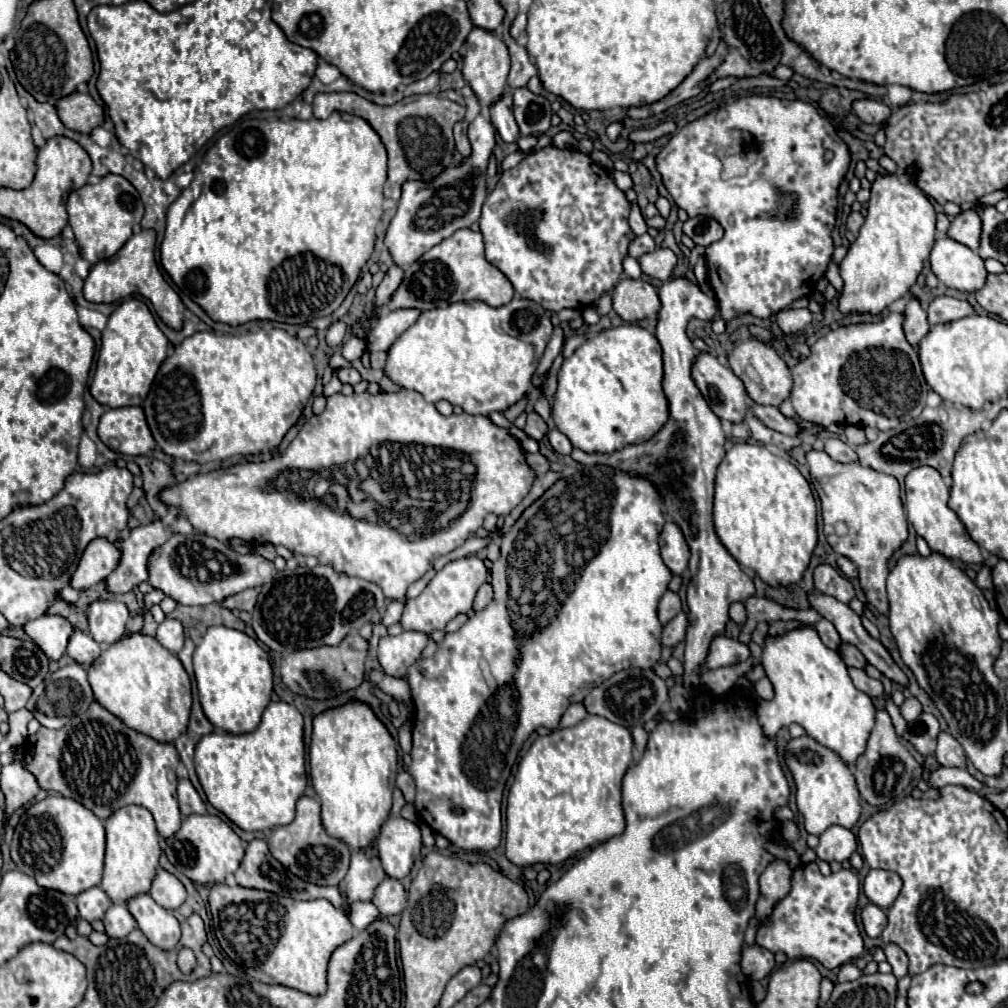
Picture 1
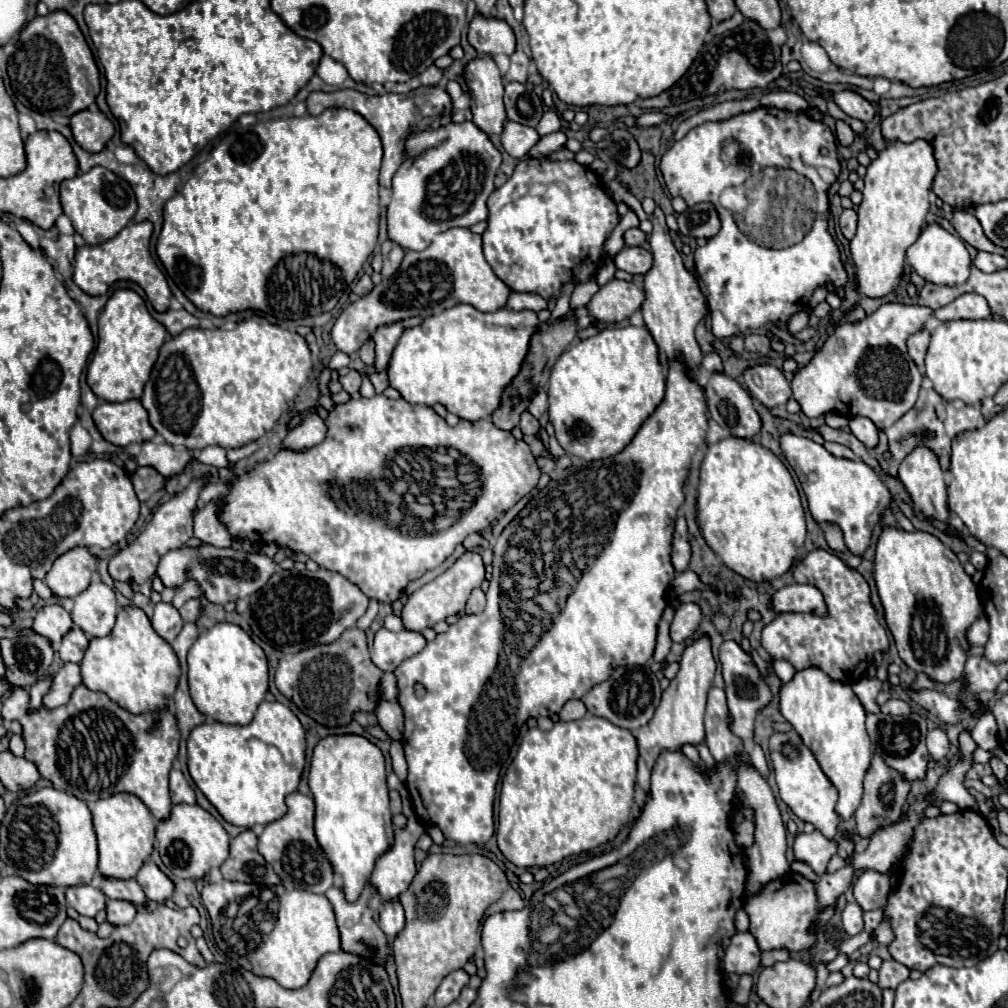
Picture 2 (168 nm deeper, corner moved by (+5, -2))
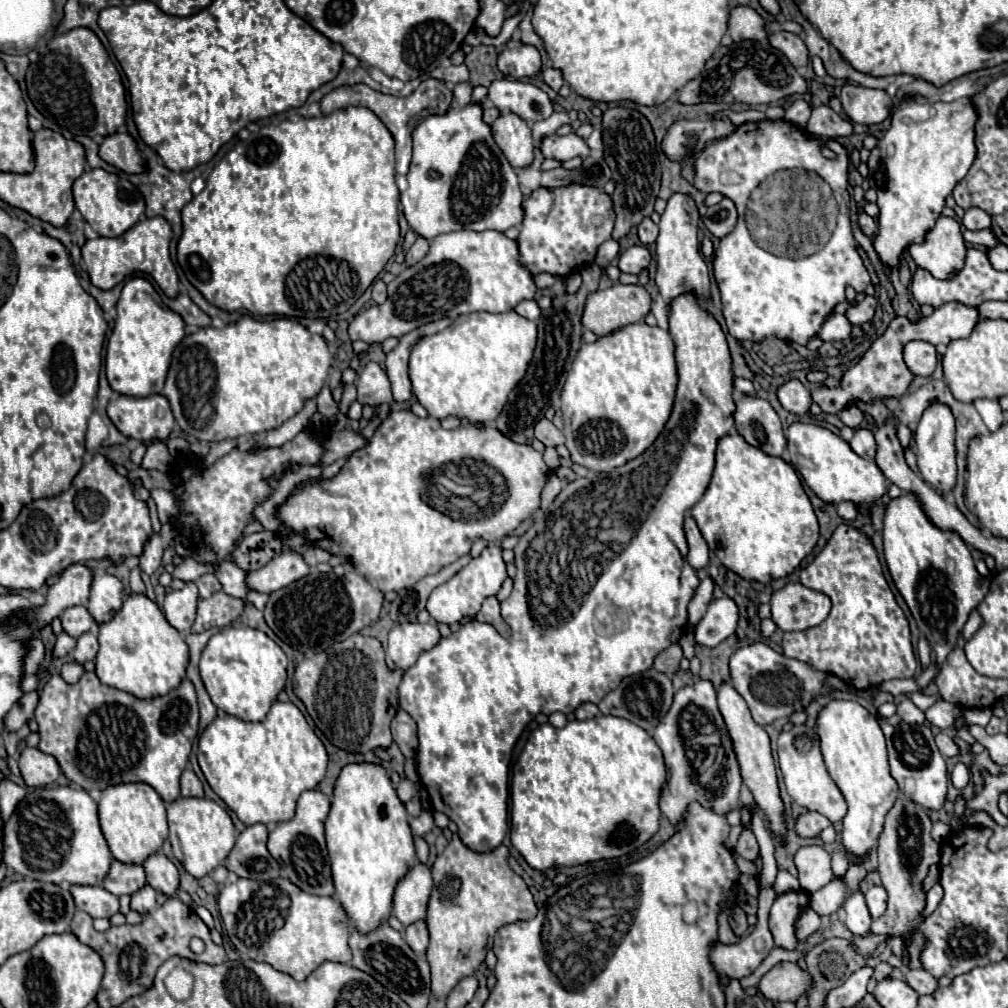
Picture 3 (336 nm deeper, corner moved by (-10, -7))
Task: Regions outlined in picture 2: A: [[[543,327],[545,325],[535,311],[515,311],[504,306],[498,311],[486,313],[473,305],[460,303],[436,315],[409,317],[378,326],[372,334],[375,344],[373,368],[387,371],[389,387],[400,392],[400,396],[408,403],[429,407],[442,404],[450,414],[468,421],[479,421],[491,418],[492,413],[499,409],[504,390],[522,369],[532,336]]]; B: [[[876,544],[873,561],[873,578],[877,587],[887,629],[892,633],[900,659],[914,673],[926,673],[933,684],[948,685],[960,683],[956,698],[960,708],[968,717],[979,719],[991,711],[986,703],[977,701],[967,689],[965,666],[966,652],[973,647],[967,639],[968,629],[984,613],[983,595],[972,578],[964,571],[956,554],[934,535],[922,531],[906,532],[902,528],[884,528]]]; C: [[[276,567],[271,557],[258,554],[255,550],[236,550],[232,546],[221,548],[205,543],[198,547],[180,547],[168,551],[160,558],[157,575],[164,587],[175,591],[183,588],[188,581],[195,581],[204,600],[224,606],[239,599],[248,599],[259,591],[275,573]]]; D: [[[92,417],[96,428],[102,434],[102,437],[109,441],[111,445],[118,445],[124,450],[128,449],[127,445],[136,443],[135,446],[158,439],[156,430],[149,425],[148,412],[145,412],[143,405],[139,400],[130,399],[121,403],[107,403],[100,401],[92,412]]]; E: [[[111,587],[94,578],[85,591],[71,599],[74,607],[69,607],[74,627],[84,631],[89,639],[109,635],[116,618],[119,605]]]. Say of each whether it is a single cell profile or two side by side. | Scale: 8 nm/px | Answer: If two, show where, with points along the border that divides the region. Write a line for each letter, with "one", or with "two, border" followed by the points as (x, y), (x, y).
A: two, border (423, 318), (420, 324), (409, 326), (399, 336), (391, 350), (385, 370)
B: one
C: one
D: one
E: one

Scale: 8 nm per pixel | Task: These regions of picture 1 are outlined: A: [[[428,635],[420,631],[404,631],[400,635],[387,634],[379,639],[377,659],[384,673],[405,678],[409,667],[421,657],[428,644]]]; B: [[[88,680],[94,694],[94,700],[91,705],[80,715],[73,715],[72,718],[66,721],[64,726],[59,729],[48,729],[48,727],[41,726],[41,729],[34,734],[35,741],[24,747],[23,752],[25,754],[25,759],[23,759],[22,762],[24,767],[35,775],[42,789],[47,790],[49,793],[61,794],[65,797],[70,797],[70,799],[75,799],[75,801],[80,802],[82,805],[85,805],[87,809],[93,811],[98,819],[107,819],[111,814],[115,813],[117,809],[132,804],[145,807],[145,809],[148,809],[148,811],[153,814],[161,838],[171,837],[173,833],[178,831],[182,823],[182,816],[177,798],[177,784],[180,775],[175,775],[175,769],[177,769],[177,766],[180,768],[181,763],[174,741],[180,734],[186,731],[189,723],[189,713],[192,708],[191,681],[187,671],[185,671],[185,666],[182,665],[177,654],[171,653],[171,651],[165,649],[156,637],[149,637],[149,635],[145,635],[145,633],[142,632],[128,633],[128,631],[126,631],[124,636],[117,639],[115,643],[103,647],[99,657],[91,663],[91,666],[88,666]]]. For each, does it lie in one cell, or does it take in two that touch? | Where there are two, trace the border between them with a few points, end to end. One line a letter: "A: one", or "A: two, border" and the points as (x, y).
A: one
B: two, border (94, 700), (100, 702), (130, 728), (162, 742), (173, 742)

